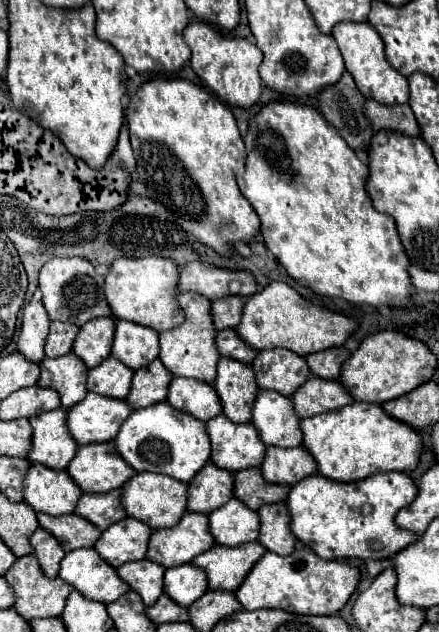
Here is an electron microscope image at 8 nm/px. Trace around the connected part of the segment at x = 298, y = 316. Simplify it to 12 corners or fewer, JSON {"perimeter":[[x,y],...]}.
{"perimeter":[[285,282],[247,298],[239,338],[299,356],[341,346],[355,320]]}

